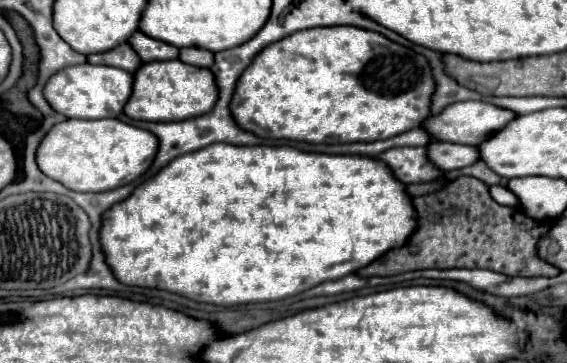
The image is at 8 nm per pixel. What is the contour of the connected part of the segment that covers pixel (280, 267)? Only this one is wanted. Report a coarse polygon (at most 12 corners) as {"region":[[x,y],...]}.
{"region":[[214,143],[102,213],[130,287],[298,295],[412,235],[384,163]]}

